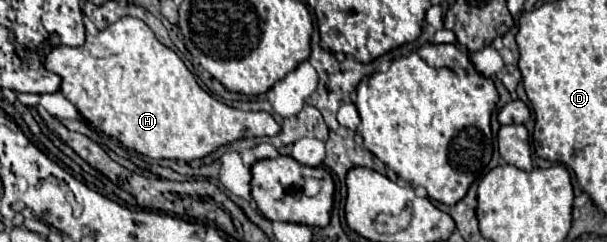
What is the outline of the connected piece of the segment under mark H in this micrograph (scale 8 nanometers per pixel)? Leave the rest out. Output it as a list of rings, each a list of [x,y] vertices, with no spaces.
[[[135,17],[119,19],[117,23],[99,31],[97,37],[87,35],[81,47],[53,47],[45,57],[45,69],[61,77],[61,95],[79,109],[85,121],[89,121],[97,131],[119,139],[127,149],[133,149],[151,159],[193,161],[241,137],[263,137],[279,133],[279,125],[269,113],[245,113],[227,107],[205,93],[197,85],[193,73],[177,57],[177,53],[161,45],[155,35],[151,35],[151,29]]]

